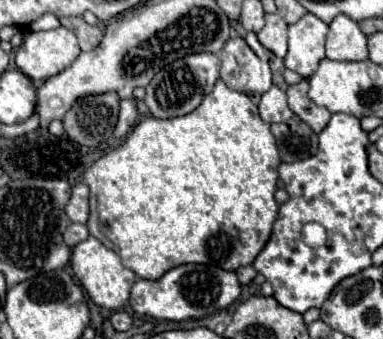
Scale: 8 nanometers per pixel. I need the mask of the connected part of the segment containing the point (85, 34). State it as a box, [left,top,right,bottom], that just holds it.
[60,16,102,52]

